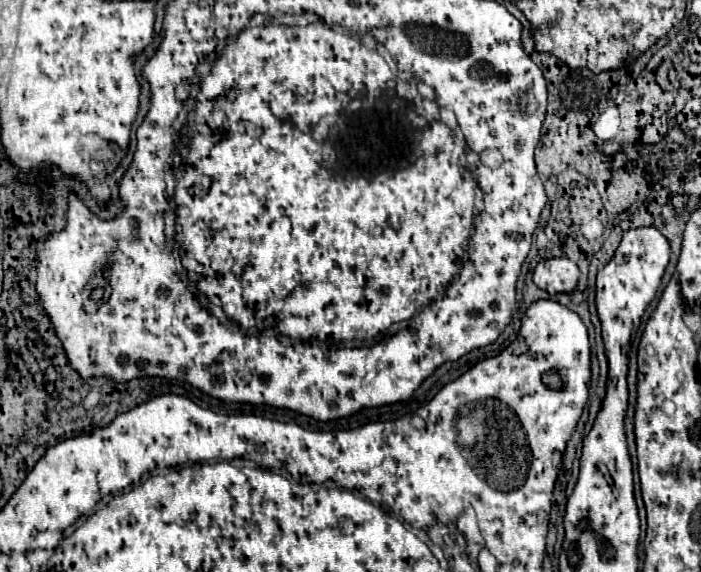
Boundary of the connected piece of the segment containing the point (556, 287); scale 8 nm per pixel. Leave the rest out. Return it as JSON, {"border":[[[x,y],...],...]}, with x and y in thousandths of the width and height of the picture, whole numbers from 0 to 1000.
{"border":[[[800,448],[769,458],[760,479],[760,493],[783,514],[812,514],[820,507],[826,469],[817,455]]]}

